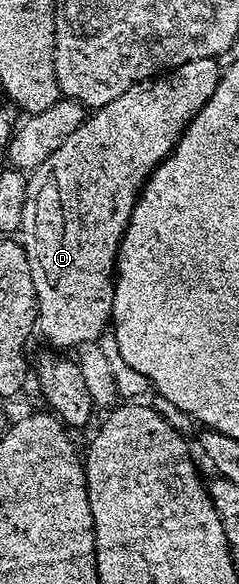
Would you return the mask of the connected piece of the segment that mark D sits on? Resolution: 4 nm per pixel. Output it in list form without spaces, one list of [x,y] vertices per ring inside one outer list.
[[[204,58],[203,60],[191,60],[187,64],[179,64],[174,70],[166,70],[165,73],[157,75],[156,78],[148,78],[142,82],[137,82],[131,88],[127,88],[127,92],[123,92],[123,96],[115,96],[115,100],[111,100],[111,104],[103,104],[102,106],[96,107],[86,117],[83,124],[79,124],[79,128],[75,128],[75,132],[71,132],[71,136],[67,136],[67,140],[63,140],[63,144],[59,144],[59,148],[55,148],[55,152],[51,152],[51,156],[47,156],[47,160],[43,160],[43,164],[39,164],[36,170],[32,171],[28,175],[29,183],[27,184],[27,204],[23,204],[23,220],[21,221],[21,229],[19,231],[19,241],[22,246],[24,246],[27,252],[27,260],[31,264],[31,280],[35,280],[35,292],[37,293],[37,326],[39,327],[39,334],[47,338],[55,348],[65,348],[61,346],[71,346],[71,348],[78,348],[86,343],[96,343],[98,338],[107,330],[110,325],[111,319],[113,317],[113,284],[115,281],[115,267],[117,265],[117,250],[121,247],[121,237],[125,235],[125,229],[129,223],[129,217],[133,211],[133,205],[137,202],[137,196],[141,193],[144,185],[149,180],[149,175],[153,173],[153,170],[157,165],[164,160],[171,151],[173,147],[176,146],[177,141],[181,138],[181,133],[189,127],[189,121],[191,121],[194,116],[196,116],[199,111],[203,108],[203,104],[207,104],[207,100],[211,98],[211,92],[215,90],[221,79],[223,70],[219,65],[218,59],[215,58]]]

